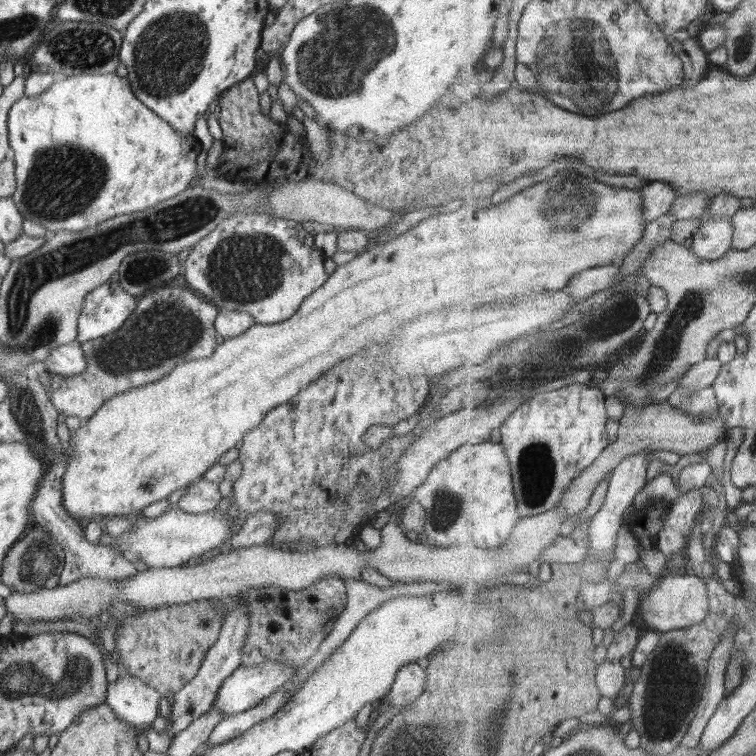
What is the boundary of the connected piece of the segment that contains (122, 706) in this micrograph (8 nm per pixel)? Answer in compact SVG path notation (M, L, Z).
M120 675L108 684L105 704L116 717L140 731L148 729L158 716L161 695L138 677Z

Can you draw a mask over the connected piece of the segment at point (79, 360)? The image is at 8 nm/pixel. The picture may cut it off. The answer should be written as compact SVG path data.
M78 340L54 348L44 360L47 371L64 377L81 374L87 362Z

